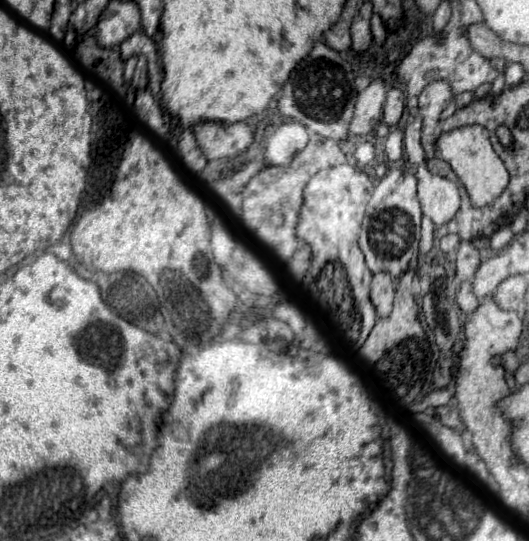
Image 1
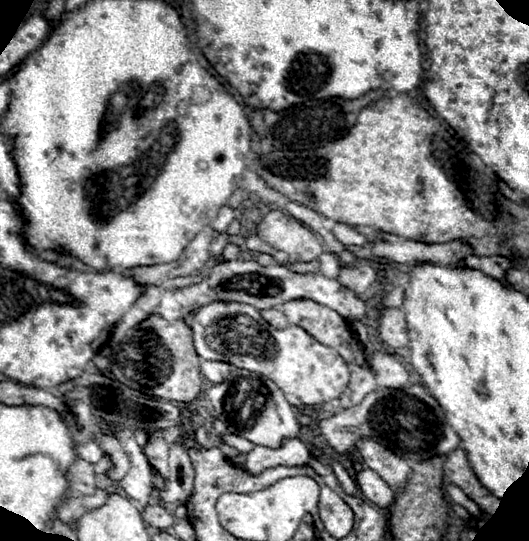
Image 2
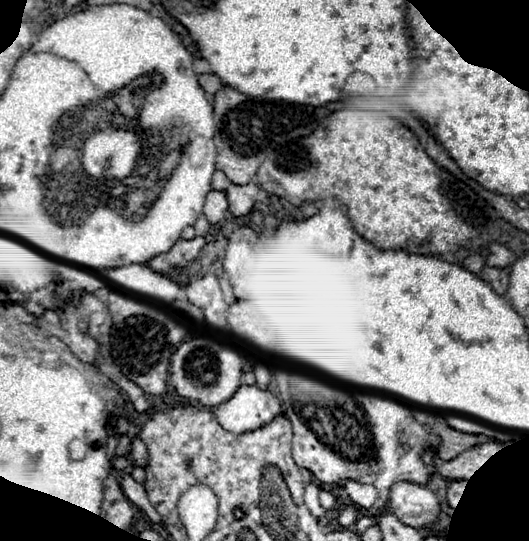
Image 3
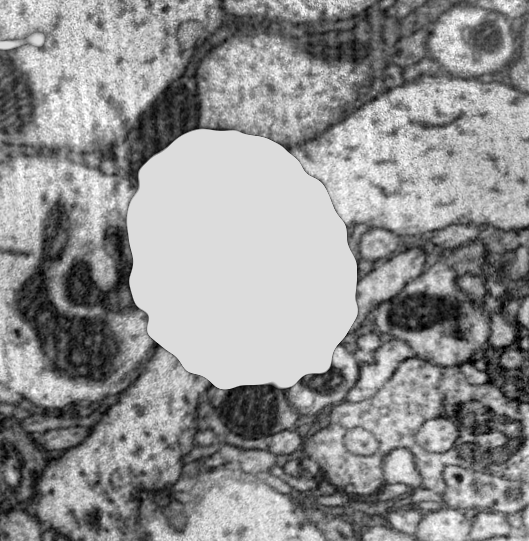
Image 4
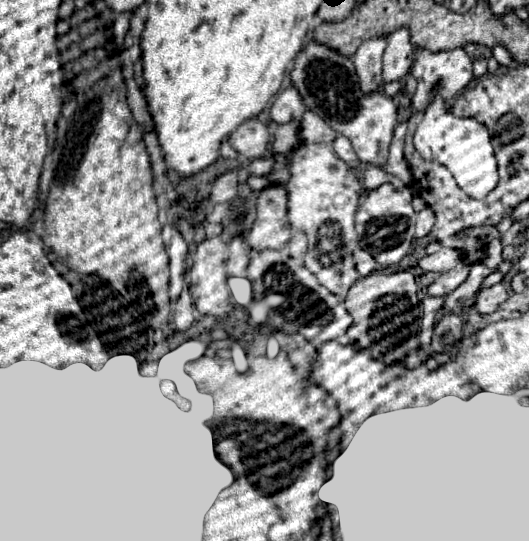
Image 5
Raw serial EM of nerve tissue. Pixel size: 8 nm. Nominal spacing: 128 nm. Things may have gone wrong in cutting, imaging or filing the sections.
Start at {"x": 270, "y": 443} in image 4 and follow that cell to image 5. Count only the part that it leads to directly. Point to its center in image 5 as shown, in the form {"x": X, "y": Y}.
{"x": 455, "y": 277}

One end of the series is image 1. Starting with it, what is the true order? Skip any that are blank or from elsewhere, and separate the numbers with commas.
1, 2, 5, 4, 3

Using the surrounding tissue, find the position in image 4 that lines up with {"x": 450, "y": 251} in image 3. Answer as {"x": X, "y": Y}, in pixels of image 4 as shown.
{"x": 367, "y": 86}

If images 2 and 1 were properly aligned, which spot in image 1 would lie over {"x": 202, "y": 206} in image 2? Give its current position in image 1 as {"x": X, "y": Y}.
{"x": 278, "y": 361}

